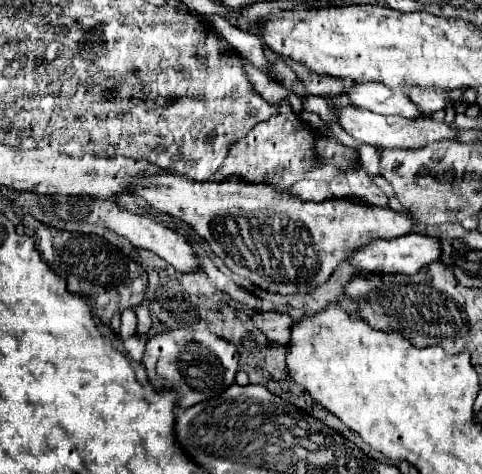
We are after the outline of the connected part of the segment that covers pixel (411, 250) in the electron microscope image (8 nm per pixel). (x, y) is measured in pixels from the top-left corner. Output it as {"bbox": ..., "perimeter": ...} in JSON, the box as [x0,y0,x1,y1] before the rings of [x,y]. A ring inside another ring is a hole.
{"bbox":[352,234,442,274],"perimeter":[[[406,234],[390,240],[376,240],[364,248],[358,248],[352,254],[352,264],[358,270],[378,272],[378,274],[416,274],[422,266],[442,258],[442,244],[438,244],[436,236],[426,234]]]}

